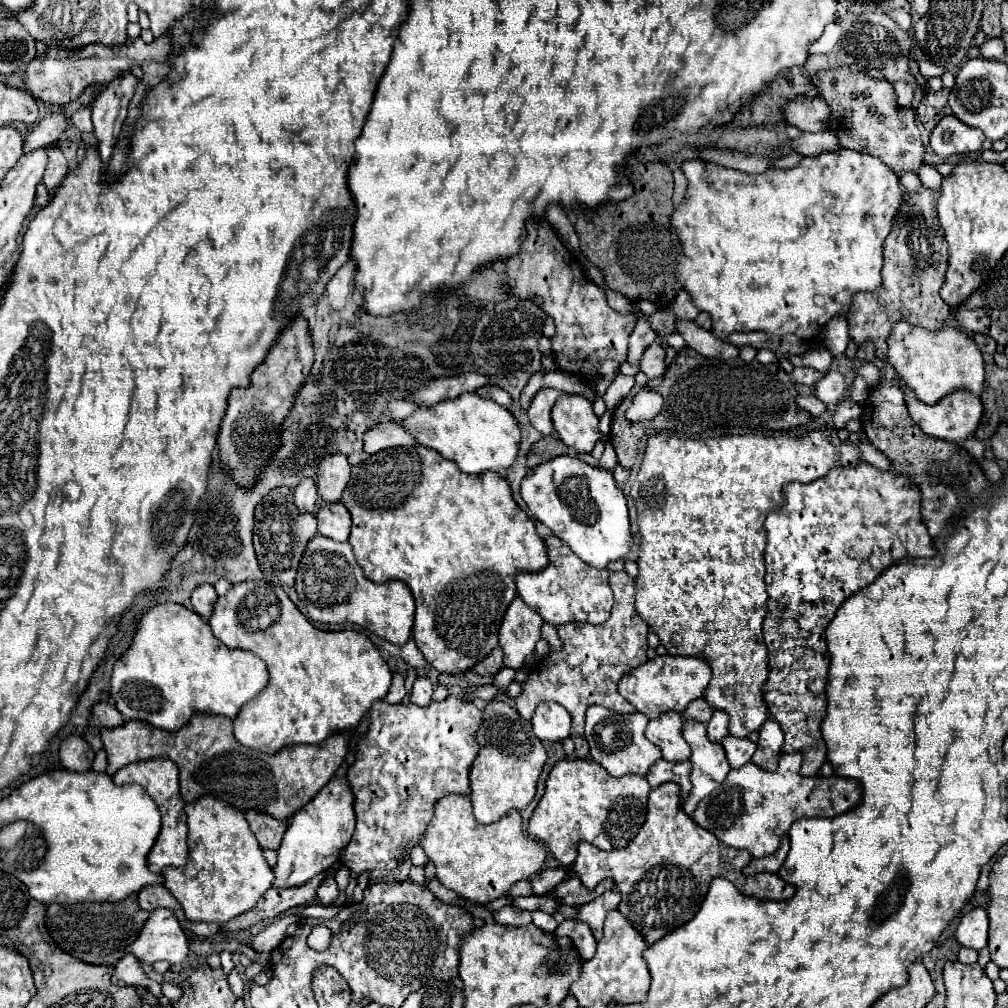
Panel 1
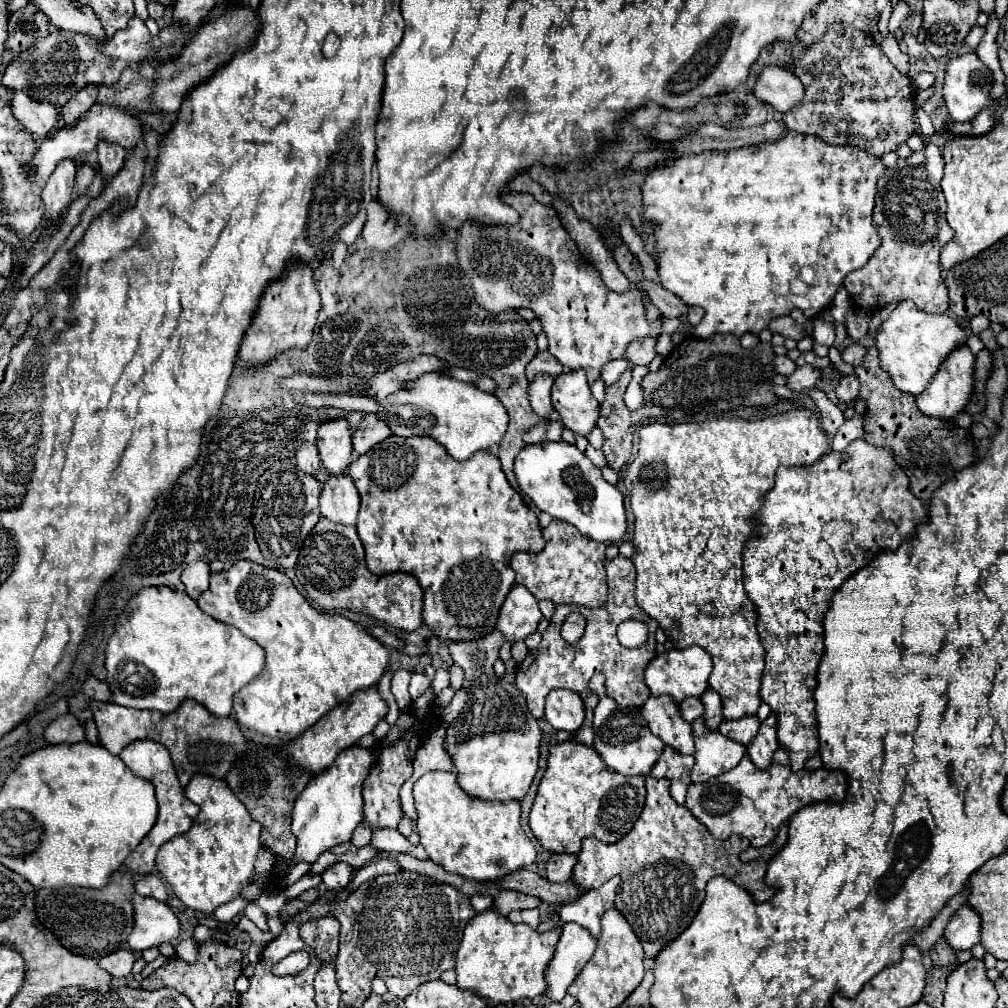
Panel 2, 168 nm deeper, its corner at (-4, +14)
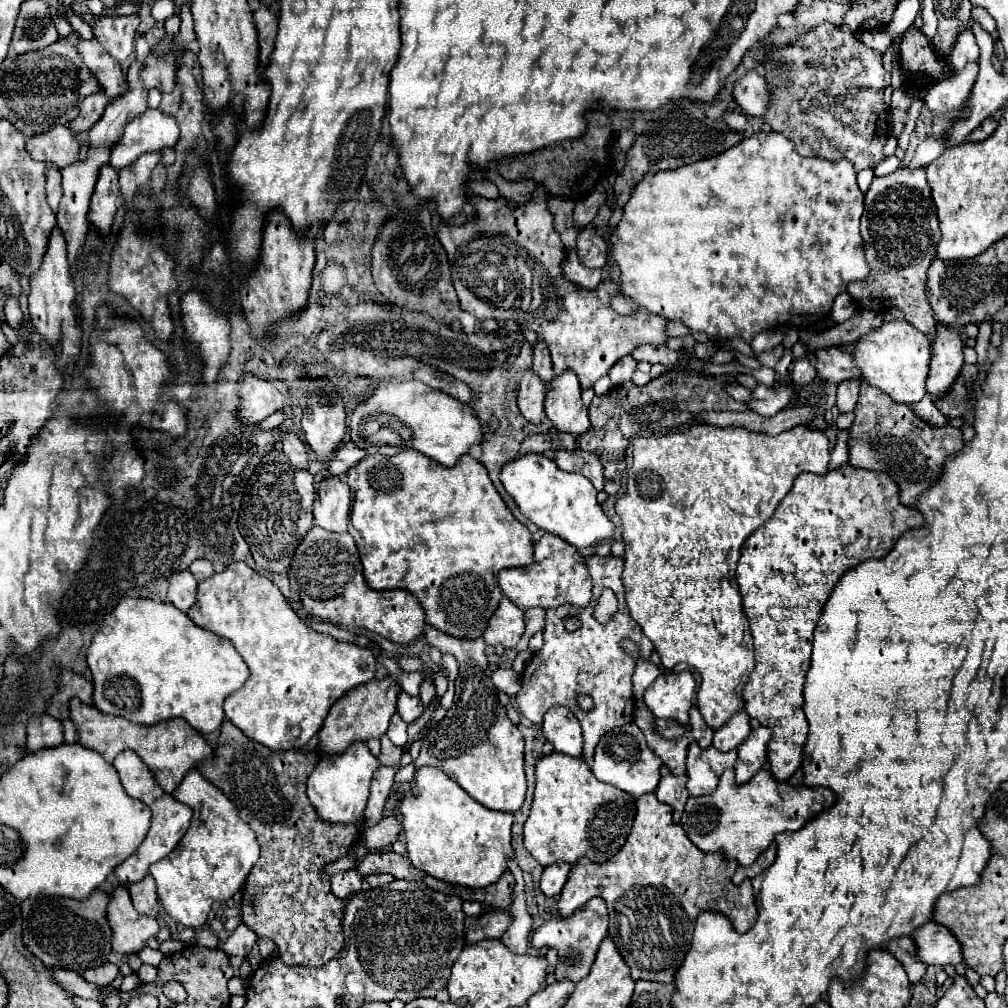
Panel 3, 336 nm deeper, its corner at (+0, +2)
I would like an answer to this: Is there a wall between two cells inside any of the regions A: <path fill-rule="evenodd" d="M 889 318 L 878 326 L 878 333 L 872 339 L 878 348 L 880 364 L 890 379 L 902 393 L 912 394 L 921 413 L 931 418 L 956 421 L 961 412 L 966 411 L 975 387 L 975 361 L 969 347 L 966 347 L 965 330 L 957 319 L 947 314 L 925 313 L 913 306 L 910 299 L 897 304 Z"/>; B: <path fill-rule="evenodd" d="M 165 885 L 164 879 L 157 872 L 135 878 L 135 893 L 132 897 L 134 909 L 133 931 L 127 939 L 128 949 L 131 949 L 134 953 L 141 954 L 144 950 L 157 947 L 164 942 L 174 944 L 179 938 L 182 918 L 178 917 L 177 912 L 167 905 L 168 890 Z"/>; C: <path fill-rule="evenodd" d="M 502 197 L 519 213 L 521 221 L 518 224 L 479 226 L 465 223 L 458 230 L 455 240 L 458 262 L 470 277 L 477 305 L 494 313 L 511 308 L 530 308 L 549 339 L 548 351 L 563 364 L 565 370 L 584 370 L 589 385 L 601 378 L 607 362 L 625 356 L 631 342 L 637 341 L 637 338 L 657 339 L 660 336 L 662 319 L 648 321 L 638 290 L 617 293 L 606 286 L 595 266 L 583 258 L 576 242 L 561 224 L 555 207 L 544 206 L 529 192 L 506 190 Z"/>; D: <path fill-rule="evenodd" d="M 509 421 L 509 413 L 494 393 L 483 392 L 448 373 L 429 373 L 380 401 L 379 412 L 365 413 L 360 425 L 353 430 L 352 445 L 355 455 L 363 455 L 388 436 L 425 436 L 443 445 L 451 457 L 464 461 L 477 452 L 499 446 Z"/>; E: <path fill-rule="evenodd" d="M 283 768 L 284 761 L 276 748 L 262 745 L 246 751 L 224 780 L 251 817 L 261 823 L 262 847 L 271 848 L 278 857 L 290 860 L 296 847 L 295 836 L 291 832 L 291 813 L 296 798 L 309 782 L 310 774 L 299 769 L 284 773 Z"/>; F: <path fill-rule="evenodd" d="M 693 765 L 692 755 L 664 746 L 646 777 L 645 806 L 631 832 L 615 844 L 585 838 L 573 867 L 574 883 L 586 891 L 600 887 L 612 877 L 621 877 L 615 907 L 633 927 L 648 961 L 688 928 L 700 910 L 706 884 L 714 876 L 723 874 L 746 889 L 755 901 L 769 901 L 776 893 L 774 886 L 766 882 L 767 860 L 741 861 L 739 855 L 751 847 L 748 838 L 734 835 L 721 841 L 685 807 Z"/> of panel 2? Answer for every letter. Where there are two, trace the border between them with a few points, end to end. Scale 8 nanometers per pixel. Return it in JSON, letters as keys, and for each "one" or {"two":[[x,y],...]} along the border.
{"A":{"two":[[965,345],[961,344],[944,360],[926,388],[915,396]]},"B":{"two":[[135,893],[150,897],[165,901]]},"C":"one","D":{"two":[[376,413],[384,419],[393,434]]},"E":"one","F":{"two":[[649,775],[656,778],[663,777],[669,783],[670,795],[679,804],[683,805]]}}

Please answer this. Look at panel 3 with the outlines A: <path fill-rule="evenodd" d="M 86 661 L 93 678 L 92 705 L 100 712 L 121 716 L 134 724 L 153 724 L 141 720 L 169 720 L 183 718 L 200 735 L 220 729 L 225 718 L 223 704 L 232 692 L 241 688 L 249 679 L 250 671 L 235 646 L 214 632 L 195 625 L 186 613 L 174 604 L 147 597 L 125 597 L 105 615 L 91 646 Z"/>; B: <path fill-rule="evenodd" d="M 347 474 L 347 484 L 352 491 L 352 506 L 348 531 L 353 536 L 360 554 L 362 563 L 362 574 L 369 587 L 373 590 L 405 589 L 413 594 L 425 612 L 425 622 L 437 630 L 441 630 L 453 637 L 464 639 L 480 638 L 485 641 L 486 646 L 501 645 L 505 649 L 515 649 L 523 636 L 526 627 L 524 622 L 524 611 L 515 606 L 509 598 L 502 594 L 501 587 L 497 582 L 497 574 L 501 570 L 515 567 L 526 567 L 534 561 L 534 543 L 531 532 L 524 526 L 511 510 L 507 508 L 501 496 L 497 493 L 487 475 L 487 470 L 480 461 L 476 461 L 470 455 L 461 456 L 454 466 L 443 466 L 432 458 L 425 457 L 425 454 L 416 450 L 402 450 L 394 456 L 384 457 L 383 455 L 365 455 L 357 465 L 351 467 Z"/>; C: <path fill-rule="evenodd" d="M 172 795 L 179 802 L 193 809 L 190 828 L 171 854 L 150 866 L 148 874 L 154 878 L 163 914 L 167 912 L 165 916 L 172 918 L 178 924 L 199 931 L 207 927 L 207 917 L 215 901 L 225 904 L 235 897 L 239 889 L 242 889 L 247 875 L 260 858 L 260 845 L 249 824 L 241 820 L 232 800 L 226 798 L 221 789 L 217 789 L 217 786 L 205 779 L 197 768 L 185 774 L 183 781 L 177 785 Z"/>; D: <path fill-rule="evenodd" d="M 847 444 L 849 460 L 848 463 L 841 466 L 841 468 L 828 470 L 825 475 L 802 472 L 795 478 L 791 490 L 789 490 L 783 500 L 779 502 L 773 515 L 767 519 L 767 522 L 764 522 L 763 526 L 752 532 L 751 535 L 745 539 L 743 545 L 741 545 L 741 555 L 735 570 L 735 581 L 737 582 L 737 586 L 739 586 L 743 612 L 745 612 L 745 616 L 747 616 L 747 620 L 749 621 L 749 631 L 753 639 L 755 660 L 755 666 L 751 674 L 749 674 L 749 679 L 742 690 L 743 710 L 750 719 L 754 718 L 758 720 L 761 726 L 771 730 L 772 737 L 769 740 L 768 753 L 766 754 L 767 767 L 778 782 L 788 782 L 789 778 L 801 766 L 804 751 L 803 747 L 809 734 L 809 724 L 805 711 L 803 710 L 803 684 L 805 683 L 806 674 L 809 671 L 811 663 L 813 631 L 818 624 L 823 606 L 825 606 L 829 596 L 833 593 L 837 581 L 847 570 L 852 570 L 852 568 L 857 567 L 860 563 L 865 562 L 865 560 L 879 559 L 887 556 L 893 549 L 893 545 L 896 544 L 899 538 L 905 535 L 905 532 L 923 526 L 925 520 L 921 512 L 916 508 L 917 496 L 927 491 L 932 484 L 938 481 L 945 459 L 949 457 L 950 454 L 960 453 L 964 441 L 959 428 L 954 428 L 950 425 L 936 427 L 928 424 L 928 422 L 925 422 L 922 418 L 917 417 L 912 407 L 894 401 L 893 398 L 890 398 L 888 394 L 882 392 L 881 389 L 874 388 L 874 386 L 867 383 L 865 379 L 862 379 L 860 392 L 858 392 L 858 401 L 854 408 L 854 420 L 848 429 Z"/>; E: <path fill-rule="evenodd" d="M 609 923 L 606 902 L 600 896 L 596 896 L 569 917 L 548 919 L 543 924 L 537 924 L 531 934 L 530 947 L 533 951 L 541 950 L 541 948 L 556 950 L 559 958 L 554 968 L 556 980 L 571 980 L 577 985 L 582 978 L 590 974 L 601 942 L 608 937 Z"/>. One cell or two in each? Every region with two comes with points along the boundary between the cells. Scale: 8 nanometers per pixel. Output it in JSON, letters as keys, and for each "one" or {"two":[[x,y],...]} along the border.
{"A":"one","B":{"two":[[503,594],[492,615],[480,636]]},"C":"one","D":{"two":[[848,462],[855,467],[886,473],[898,487],[899,500],[904,505],[915,507]]},"E":"one"}

